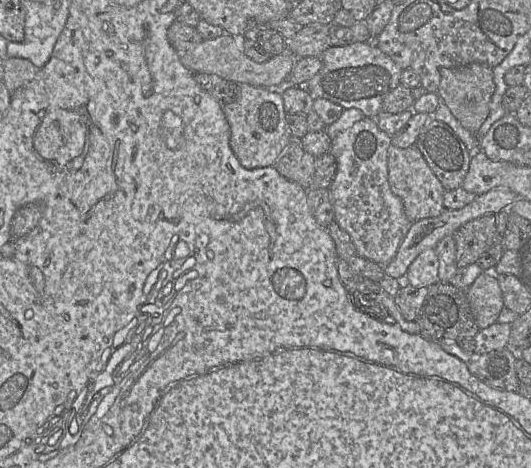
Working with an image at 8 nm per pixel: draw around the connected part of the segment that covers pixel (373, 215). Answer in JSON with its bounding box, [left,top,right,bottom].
[328,117,412,267]

